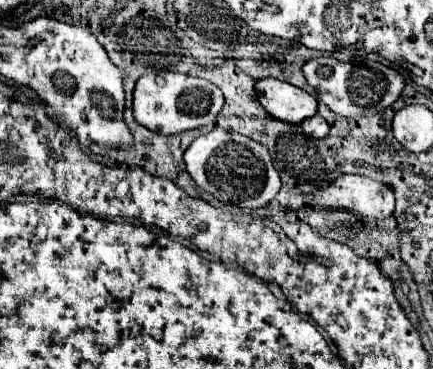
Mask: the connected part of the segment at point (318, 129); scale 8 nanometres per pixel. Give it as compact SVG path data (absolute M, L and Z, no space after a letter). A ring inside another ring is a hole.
M312 115L312 117L304 119L304 123L300 123L300 127L304 129L304 133L306 133L306 135L316 137L316 139L326 137L326 135L328 135L328 131L330 131L328 123L326 123L320 115Z

